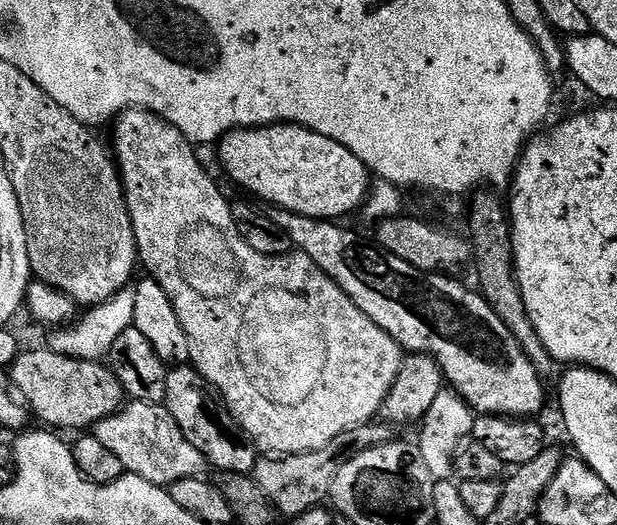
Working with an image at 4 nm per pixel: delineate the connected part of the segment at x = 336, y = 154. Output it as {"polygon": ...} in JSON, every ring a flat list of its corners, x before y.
{"polygon":[[278,124,251,131,234,131,225,135,219,143,221,166,225,174,237,186,242,186,249,194,270,202,277,210,292,214,302,214,307,218,320,220,345,220,348,214,366,205,371,189,371,172,347,148,327,140,310,130,292,124]]}

